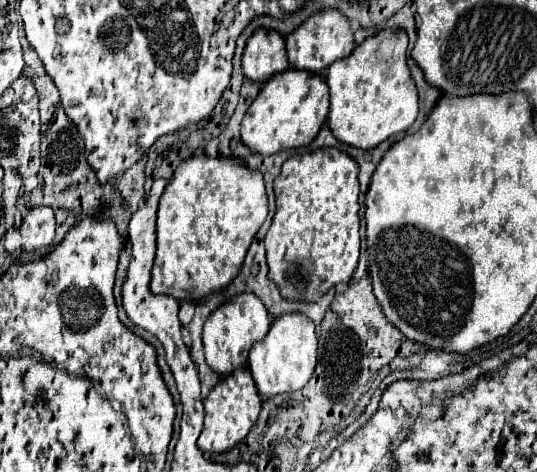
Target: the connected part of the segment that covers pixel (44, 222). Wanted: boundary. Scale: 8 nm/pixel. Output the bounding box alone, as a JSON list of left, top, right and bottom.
[21,207,55,251]

